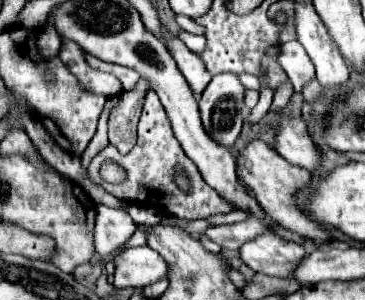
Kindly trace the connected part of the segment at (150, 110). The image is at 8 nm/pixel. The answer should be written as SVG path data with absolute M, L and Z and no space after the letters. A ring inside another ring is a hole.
M146 92L146 100L144 100L144 108L140 114L140 122L138 122L138 142L136 146L126 154L118 154L114 150L112 144L108 144L102 152L98 152L90 166L88 166L88 176L90 180L104 188L106 192L114 194L120 200L133 203L148 203L149 206L156 206L162 212L180 218L184 222L192 222L198 218L208 218L208 216L216 216L216 214L226 214L236 210L236 206L226 200L224 196L220 196L214 188L210 188L201 174L198 174L198 168L194 166L194 162L182 152L182 146L178 144L170 120L156 96L156 92ZM104 160L116 160L122 168L126 171L126 182L124 184L110 184L102 180L100 176L100 166L104 164ZM178 172L185 172L191 184L190 194L184 194L178 190L178 186L174 184L174 176Z

